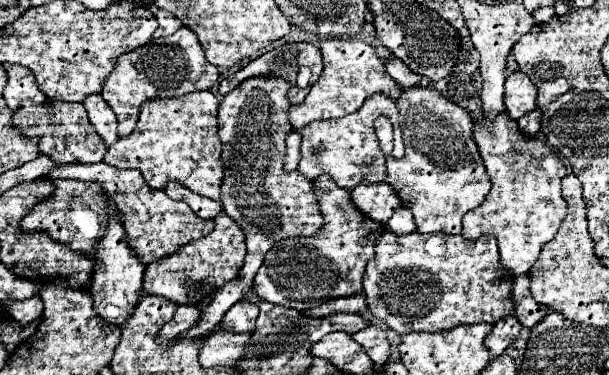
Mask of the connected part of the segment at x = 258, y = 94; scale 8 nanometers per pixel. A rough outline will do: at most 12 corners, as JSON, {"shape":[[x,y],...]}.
{"shape":[[253,76],[219,104],[223,210],[239,276],[193,328],[245,298],[269,248],[321,230],[313,182],[283,172],[289,82]]}

